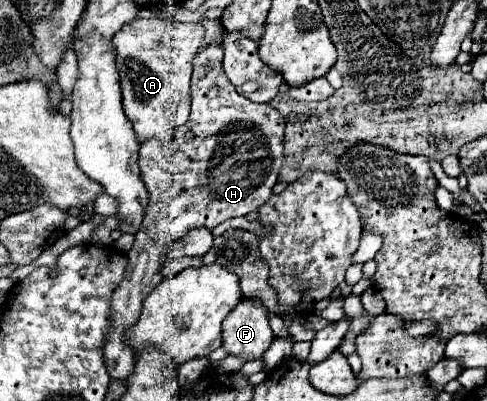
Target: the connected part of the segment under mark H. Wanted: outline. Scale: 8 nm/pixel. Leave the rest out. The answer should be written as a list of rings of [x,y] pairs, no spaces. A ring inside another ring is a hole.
[[[211,45],[201,53],[197,53],[193,61],[193,81],[191,81],[193,101],[191,101],[189,121],[181,129],[177,129],[177,137],[171,143],[147,141],[139,149],[139,167],[141,167],[141,177],[149,191],[149,205],[145,211],[145,221],[141,223],[141,229],[135,235],[135,243],[127,253],[129,265],[125,277],[111,295],[111,329],[105,335],[103,355],[105,355],[107,373],[115,381],[125,381],[133,373],[135,353],[127,345],[125,333],[133,325],[133,321],[139,319],[143,299],[151,293],[151,289],[155,289],[163,281],[161,265],[165,265],[167,261],[169,245],[193,229],[205,227],[211,231],[227,219],[245,217],[253,213],[255,209],[259,209],[269,201],[273,185],[277,183],[277,175],[283,163],[285,121],[275,107],[251,103],[249,99],[241,97],[225,77],[221,63],[223,63],[223,49],[217,45]]]

